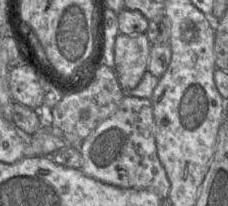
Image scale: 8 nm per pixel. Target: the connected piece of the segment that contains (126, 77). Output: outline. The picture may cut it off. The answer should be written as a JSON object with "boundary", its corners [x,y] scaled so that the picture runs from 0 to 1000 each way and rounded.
{"boundary":[[[522,160],[500,209],[500,345],[539,437],[588,432],[645,345],[662,214],[640,160]]]}

